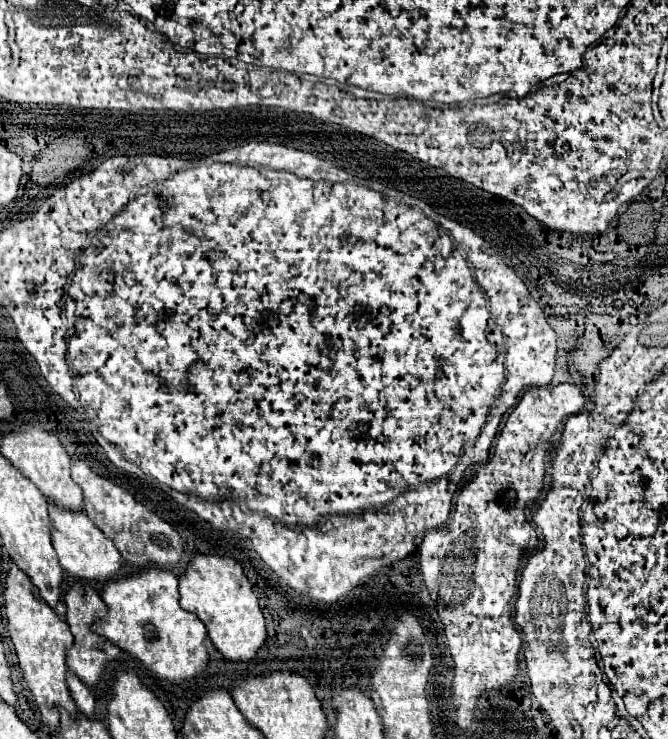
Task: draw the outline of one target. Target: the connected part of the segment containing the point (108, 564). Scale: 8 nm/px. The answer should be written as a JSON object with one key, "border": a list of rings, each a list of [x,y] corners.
{"border":[[[48,504],[48,514],[50,514],[52,546],[58,554],[60,566],[70,576],[98,580],[98,582],[106,582],[106,580],[116,578],[116,574],[122,566],[122,556],[114,548],[114,544],[104,536],[104,532],[100,528],[96,528],[94,522],[84,512],[72,512],[72,510],[64,510],[56,504]]]}

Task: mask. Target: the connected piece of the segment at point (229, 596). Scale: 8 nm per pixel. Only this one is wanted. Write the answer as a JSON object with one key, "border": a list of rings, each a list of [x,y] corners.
{"border":[[[196,554],[178,580],[180,606],[188,612],[198,614],[204,620],[210,640],[224,654],[224,658],[234,662],[250,660],[264,644],[266,628],[258,598],[254,596],[242,566],[228,556]]]}

